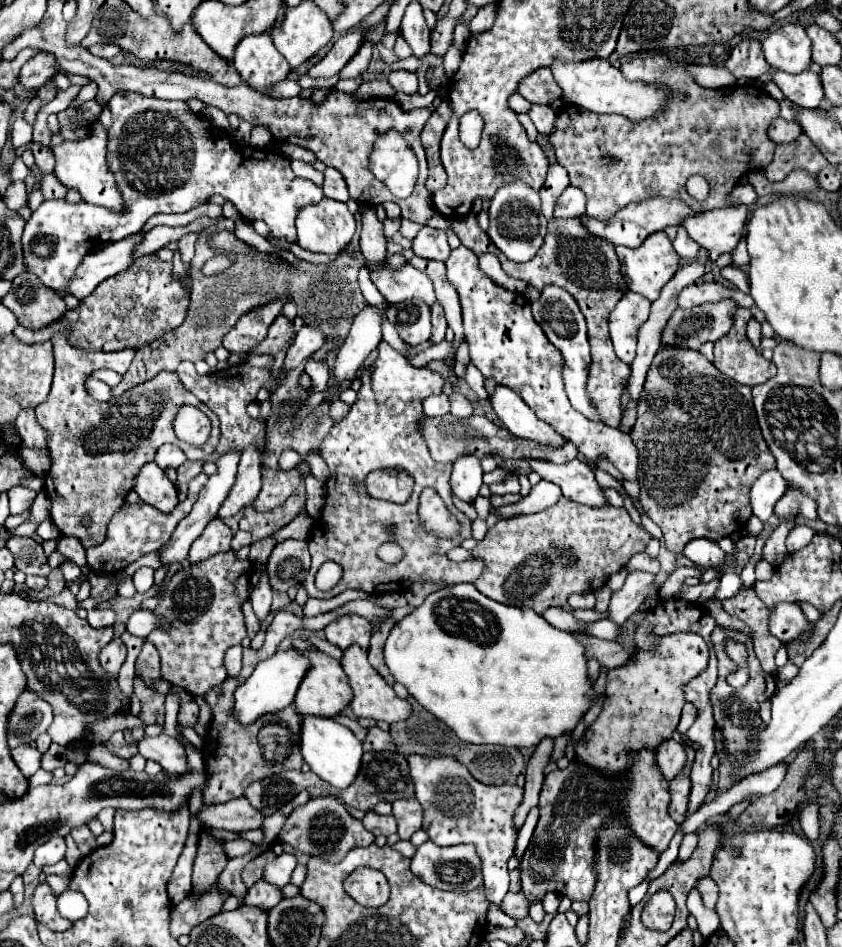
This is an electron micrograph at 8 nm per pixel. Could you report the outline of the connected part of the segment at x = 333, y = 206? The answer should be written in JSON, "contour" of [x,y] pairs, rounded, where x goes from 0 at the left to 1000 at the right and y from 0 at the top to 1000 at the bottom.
{"contour":[[[385,208],[375,216],[363,216],[354,223],[352,229],[352,242],[354,242],[354,259],[371,267],[385,267],[385,269],[399,269],[404,263],[420,250],[423,244],[423,231],[413,223],[411,214],[397,212]]]}

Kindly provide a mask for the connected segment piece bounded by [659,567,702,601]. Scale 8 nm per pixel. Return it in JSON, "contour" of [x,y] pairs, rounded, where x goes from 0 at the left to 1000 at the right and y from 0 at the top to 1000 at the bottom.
{"contour":[[[806,599],[798,604],[783,623],[783,630],[786,635],[806,633],[808,622],[812,612],[817,609],[831,609],[829,599]]]}

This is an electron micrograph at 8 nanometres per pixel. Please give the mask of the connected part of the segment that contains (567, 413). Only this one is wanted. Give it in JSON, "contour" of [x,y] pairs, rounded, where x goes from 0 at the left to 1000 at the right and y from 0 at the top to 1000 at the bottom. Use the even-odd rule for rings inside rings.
{"contour":[[[546,259],[530,276],[532,297],[542,303],[549,320],[551,335],[551,358],[558,366],[558,379],[575,398],[596,402],[601,409],[620,417],[625,428],[663,457],[672,459],[694,485],[708,491],[713,485],[729,489],[741,506],[755,508],[758,499],[758,476],[746,457],[732,455],[717,447],[705,447],[691,436],[682,434],[672,421],[667,404],[667,377],[660,366],[644,354],[641,343],[629,331],[629,318],[620,309],[608,309],[591,303],[568,282],[568,271]]]}

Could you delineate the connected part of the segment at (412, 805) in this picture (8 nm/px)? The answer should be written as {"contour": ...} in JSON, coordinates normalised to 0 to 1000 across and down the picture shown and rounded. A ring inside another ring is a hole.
{"contour":[[[492,842],[470,844],[466,848],[466,861],[473,867],[475,886],[487,886],[489,880],[501,873],[501,852]]]}

